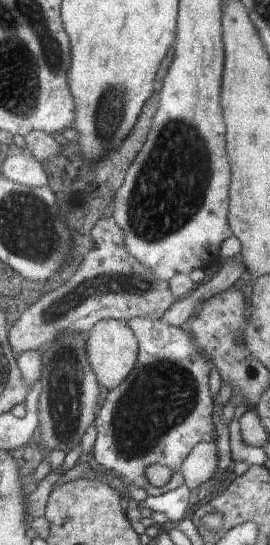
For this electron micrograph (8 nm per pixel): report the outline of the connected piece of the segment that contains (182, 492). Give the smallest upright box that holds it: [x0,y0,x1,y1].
[140,485,192,522]

